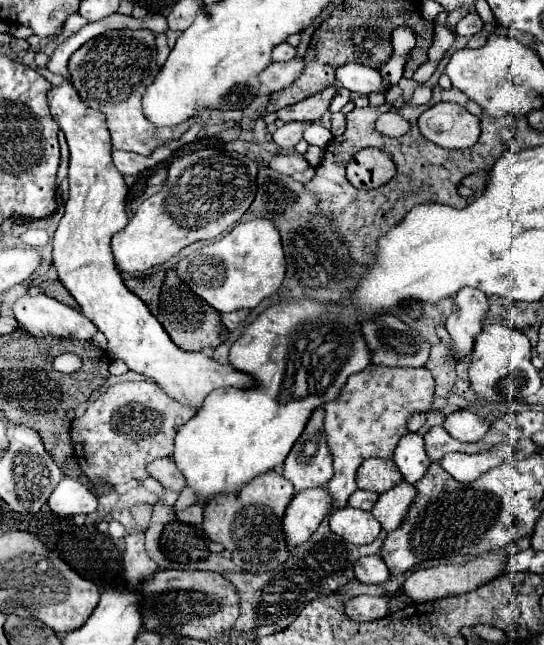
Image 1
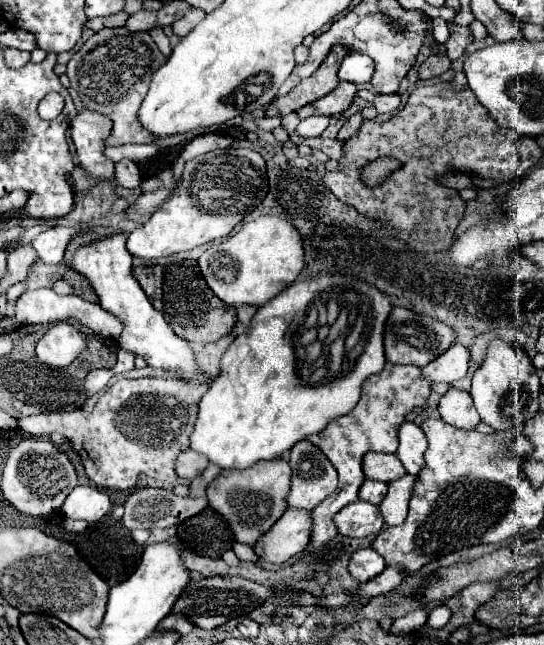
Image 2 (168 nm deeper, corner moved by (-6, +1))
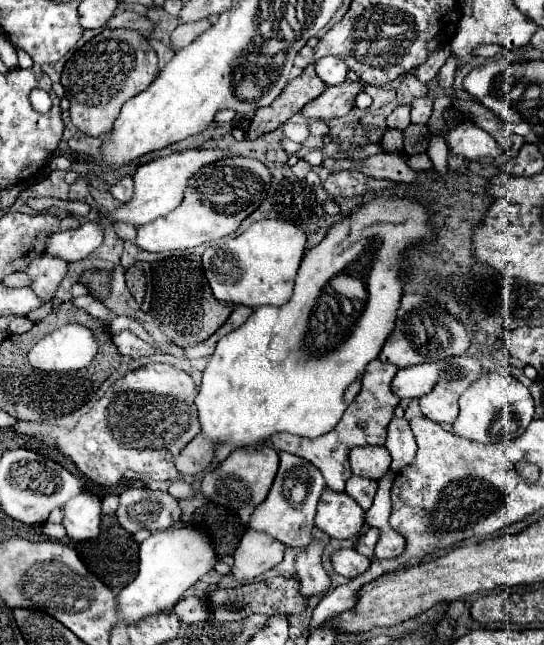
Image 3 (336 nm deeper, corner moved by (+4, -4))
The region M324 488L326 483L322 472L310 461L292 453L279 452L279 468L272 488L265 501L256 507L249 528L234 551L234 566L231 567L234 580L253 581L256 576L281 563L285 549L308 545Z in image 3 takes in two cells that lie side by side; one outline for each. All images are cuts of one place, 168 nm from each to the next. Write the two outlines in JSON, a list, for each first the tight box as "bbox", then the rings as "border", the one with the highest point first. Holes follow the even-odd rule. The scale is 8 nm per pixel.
[{"bbox":[249,452,326,548],"border":[[[279,452],[279,468],[265,501],[256,507],[249,528],[268,533],[286,548],[301,548],[311,540],[311,529],[315,527],[315,515],[326,483],[322,472],[310,461],[292,453]]]},{"bbox":[233,528,285,581],"border":[[[247,528],[233,554],[234,580],[253,581],[256,576],[274,569],[283,560],[285,549],[284,543],[272,535]]]}]

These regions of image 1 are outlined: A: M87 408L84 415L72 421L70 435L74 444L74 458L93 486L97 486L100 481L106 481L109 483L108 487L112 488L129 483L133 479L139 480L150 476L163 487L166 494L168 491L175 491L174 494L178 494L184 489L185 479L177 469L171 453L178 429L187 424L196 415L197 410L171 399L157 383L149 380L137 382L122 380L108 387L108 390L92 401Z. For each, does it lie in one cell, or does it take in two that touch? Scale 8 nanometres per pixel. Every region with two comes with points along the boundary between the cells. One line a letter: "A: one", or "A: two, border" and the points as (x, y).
A: two, border (170, 456), (158, 457), (149, 462), (144, 467), (148, 476)

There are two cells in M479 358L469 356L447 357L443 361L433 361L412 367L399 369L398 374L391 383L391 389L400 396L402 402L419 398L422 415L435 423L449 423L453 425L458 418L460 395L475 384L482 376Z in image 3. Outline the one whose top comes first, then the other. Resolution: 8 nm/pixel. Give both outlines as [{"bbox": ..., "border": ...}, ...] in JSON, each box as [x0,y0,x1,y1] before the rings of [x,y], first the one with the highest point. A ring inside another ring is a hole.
[{"bbox":[419,357,482,425],"border":[[[447,357],[442,361],[443,372],[432,392],[419,398],[422,415],[435,423],[453,425],[458,418],[460,395],[482,376],[479,358]]]},{"bbox":[391,361,443,402],"border":[[[433,361],[399,369],[391,383],[391,389],[402,402],[424,397],[435,389],[443,372],[442,361]]]}]

